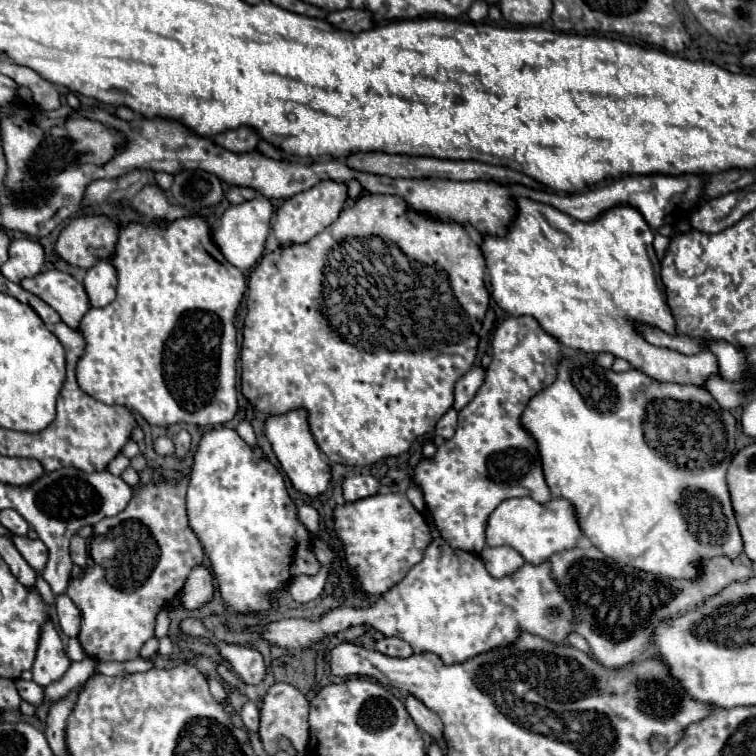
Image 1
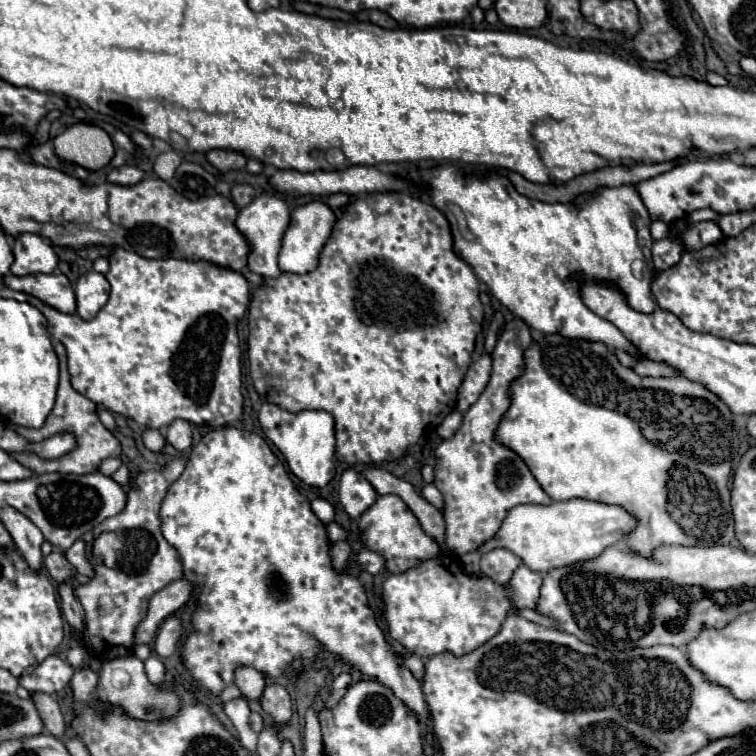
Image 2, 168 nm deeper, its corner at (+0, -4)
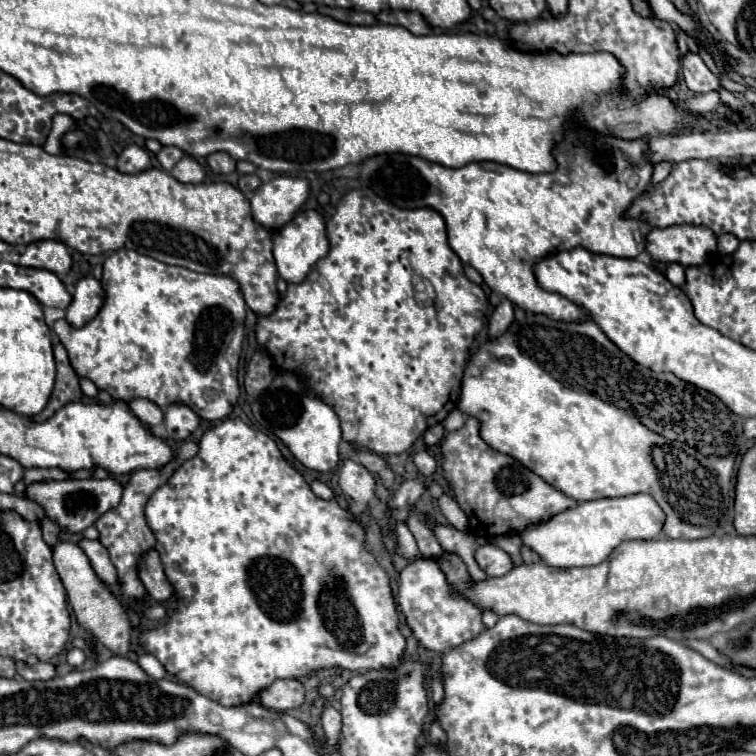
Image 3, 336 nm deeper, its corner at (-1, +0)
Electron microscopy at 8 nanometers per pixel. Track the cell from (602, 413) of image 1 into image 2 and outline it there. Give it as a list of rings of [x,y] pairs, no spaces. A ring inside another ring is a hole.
[[[531,330],[533,344],[525,350],[525,372],[515,378],[509,386],[509,400],[511,406],[507,414],[501,418],[497,430],[495,430],[495,440],[515,454],[519,454],[541,488],[551,496],[551,500],[571,500],[571,498],[585,498],[585,500],[595,500],[595,502],[605,502],[605,504],[619,504],[625,510],[629,510],[637,520],[637,530],[629,534],[625,540],[627,550],[637,550],[637,554],[651,554],[653,548],[661,544],[681,544],[681,546],[695,546],[695,544],[729,544],[735,538],[733,532],[733,514],[729,506],[729,474],[731,474],[731,460],[735,448],[739,448],[739,430],[733,424],[733,414],[731,410],[705,386],[691,382],[683,376],[673,376],[673,378],[651,378],[651,376],[639,376],[631,368],[625,368],[619,364],[615,352],[607,348],[603,342],[589,342],[589,340],[575,340],[575,338],[563,338],[561,334],[543,334],[537,330]],[[611,408],[623,408],[623,410],[633,410],[633,408],[643,408],[643,422],[645,426],[637,424],[631,420],[625,412],[611,410]]]

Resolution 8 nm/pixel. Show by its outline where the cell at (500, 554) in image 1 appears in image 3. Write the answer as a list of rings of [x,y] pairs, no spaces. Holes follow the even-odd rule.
[[[494,544],[480,546],[476,550],[476,562],[492,578],[506,576],[514,568],[514,562],[512,562],[510,554],[506,554],[502,548],[498,548]]]

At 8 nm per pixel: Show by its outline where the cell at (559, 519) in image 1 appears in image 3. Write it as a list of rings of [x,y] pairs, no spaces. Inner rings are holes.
[[[634,494],[624,498],[600,498],[578,502],[574,508],[554,514],[546,522],[534,522],[518,532],[522,542],[532,548],[548,566],[572,568],[600,564],[624,540],[650,540],[660,536],[664,512],[650,494]]]

